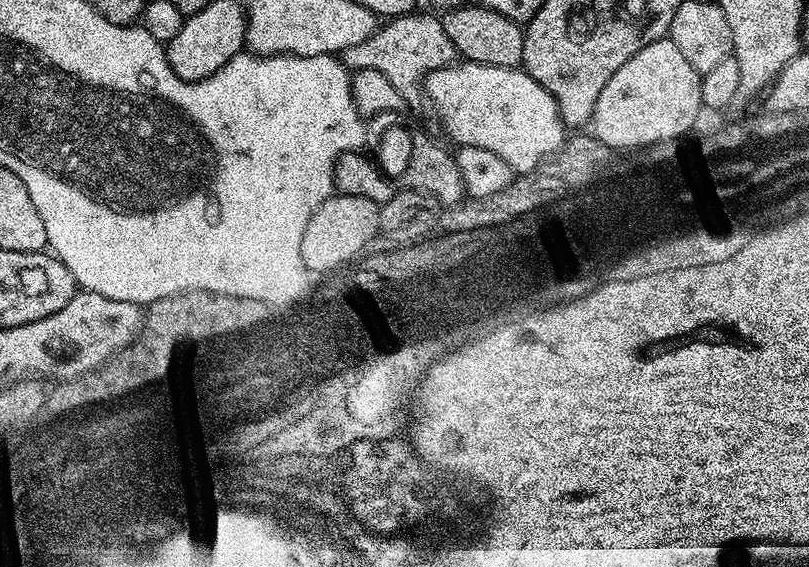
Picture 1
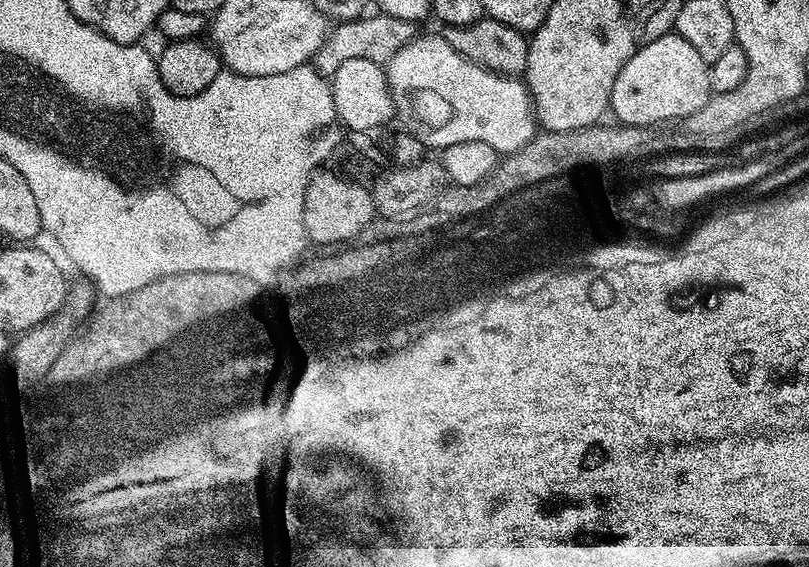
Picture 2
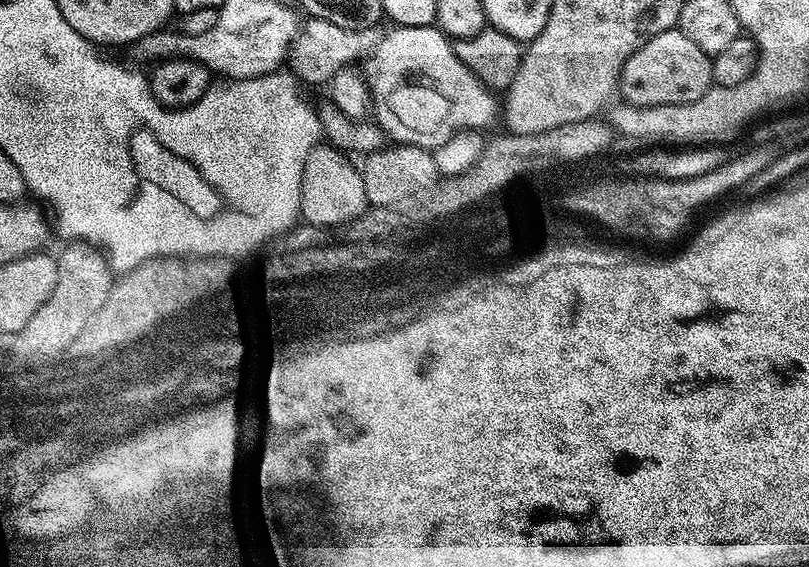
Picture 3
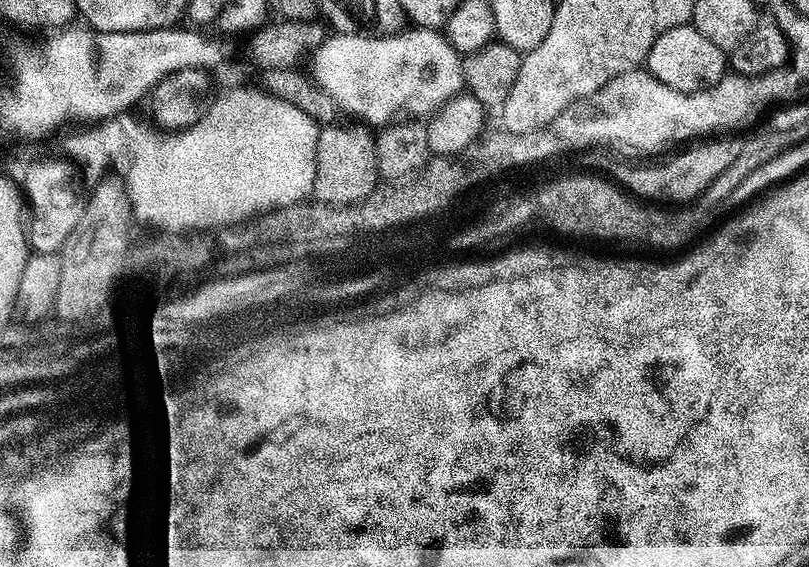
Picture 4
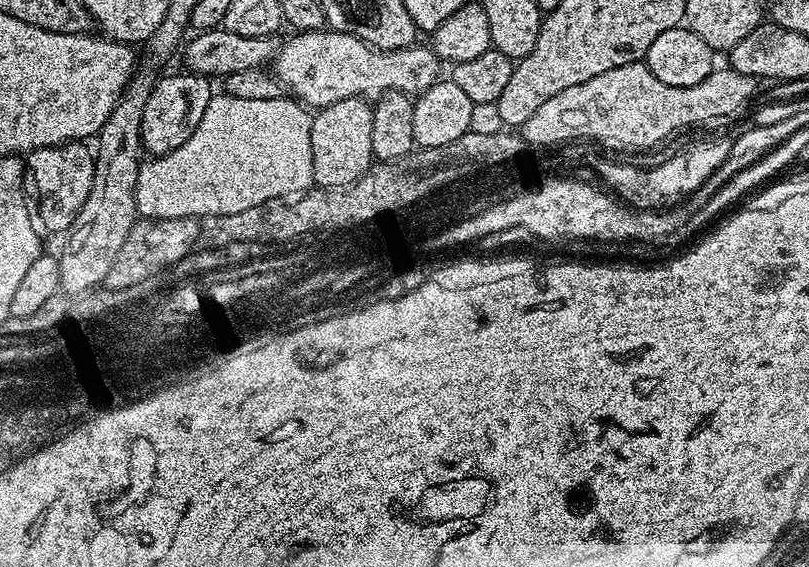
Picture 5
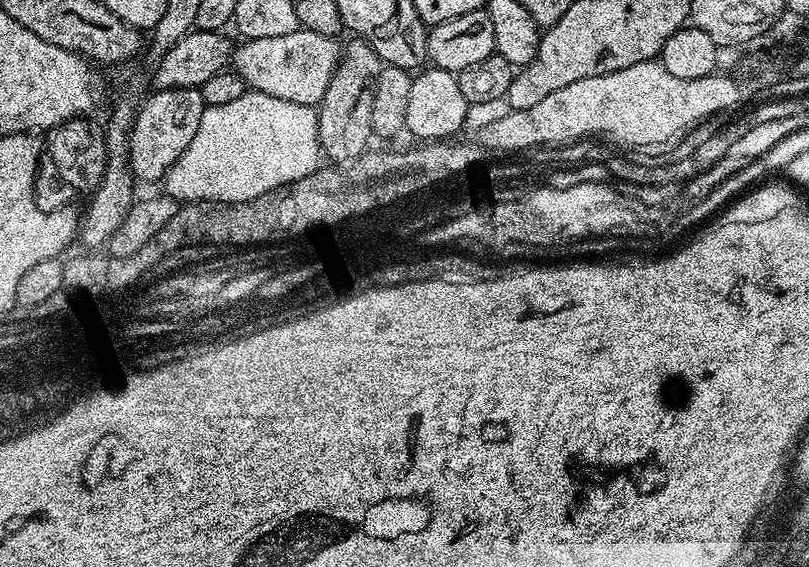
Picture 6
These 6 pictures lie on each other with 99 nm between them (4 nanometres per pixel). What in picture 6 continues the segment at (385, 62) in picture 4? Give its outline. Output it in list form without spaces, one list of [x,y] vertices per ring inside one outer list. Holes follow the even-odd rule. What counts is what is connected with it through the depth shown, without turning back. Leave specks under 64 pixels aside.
[[[303,30],[276,38],[245,39],[235,45],[230,64],[251,91],[316,106],[326,94],[326,86],[330,86],[330,78],[340,62],[342,49],[336,43],[333,37]]]

